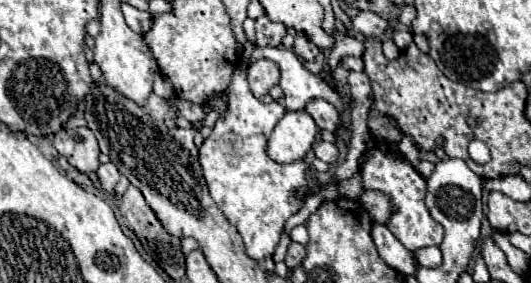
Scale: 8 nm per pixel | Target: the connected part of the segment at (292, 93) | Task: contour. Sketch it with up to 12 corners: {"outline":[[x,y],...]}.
{"outline":[[255,48],[249,64],[269,58],[281,70],[287,110],[322,98],[343,112],[341,94],[311,74],[291,50]]}

